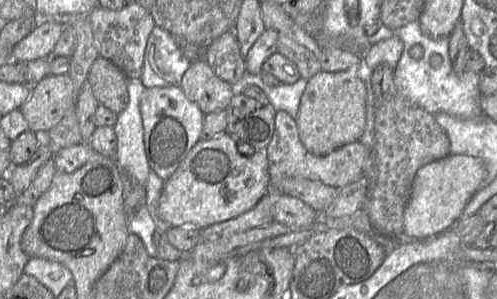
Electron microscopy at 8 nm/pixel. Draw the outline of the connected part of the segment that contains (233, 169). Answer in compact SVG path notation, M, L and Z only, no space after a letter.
M224 132L210 140L199 140L175 172L164 182L158 204L159 218L171 227L191 226L204 229L224 222L253 208L270 188L269 163L264 150L249 155L238 152L238 140Z

